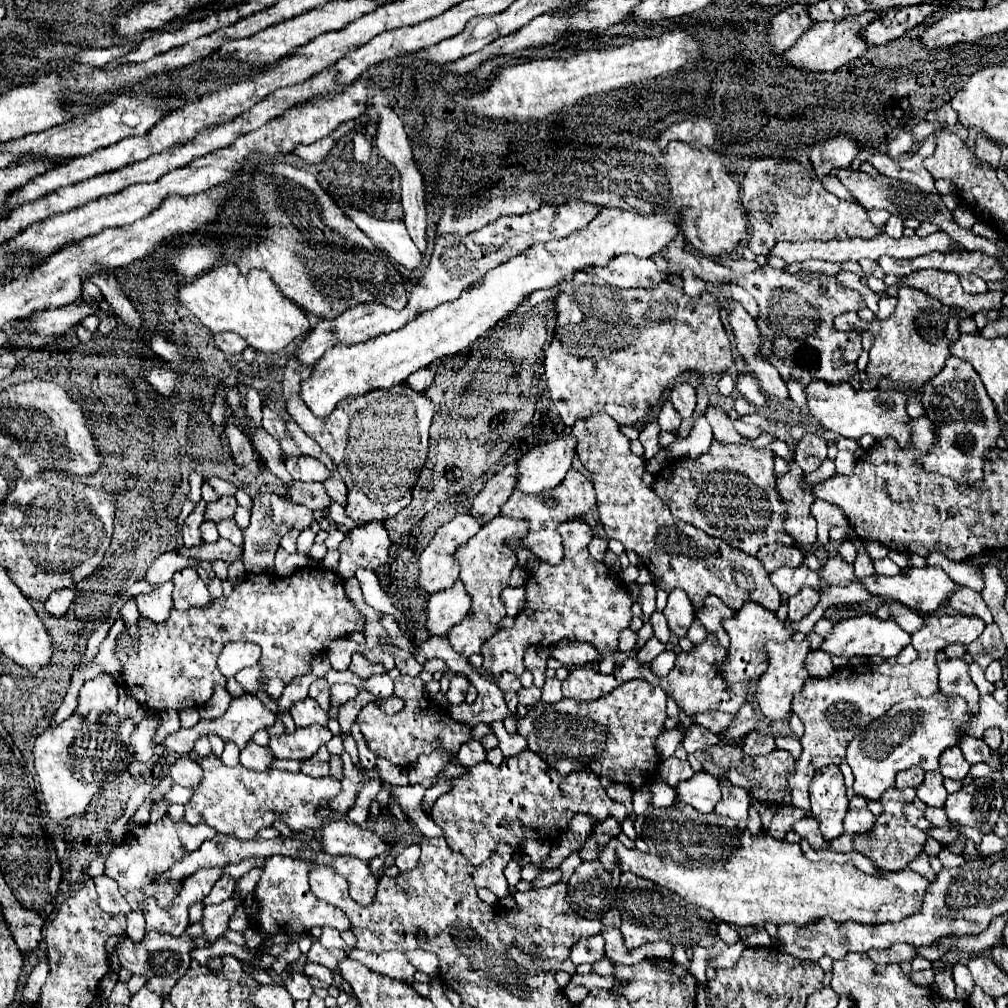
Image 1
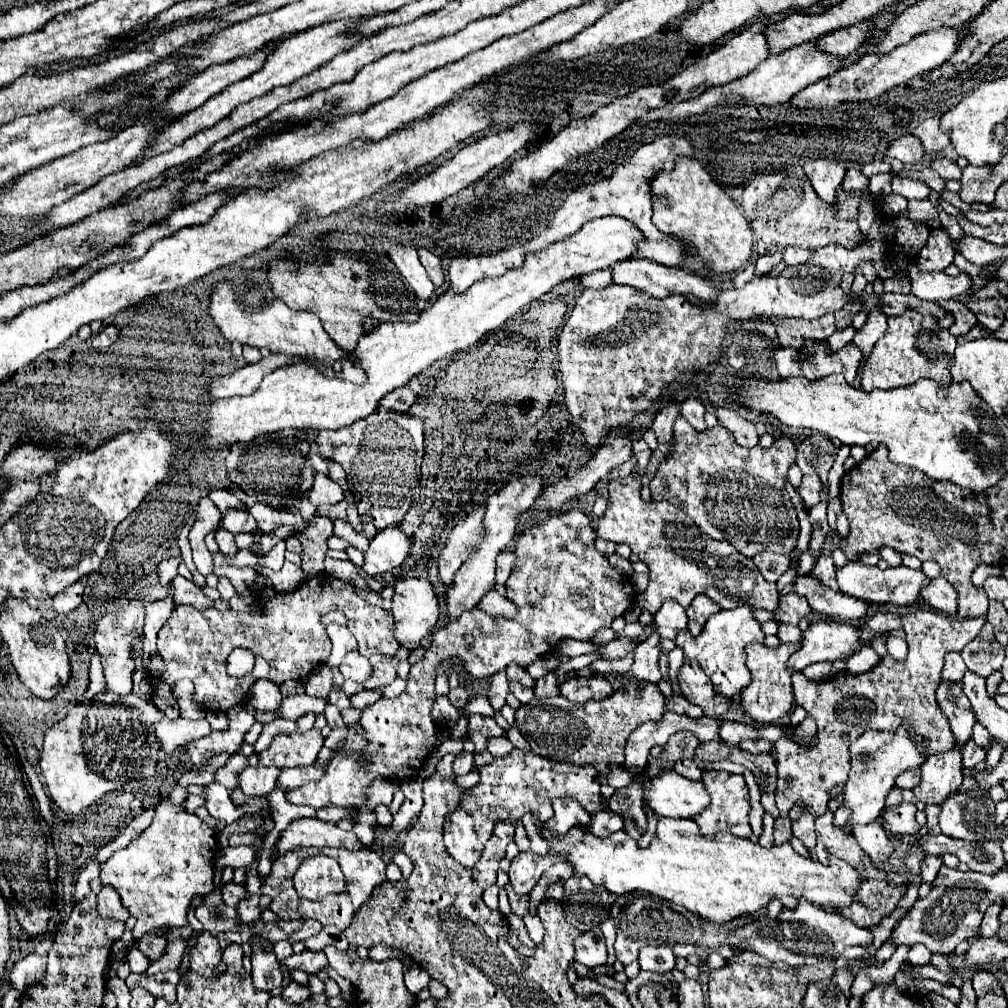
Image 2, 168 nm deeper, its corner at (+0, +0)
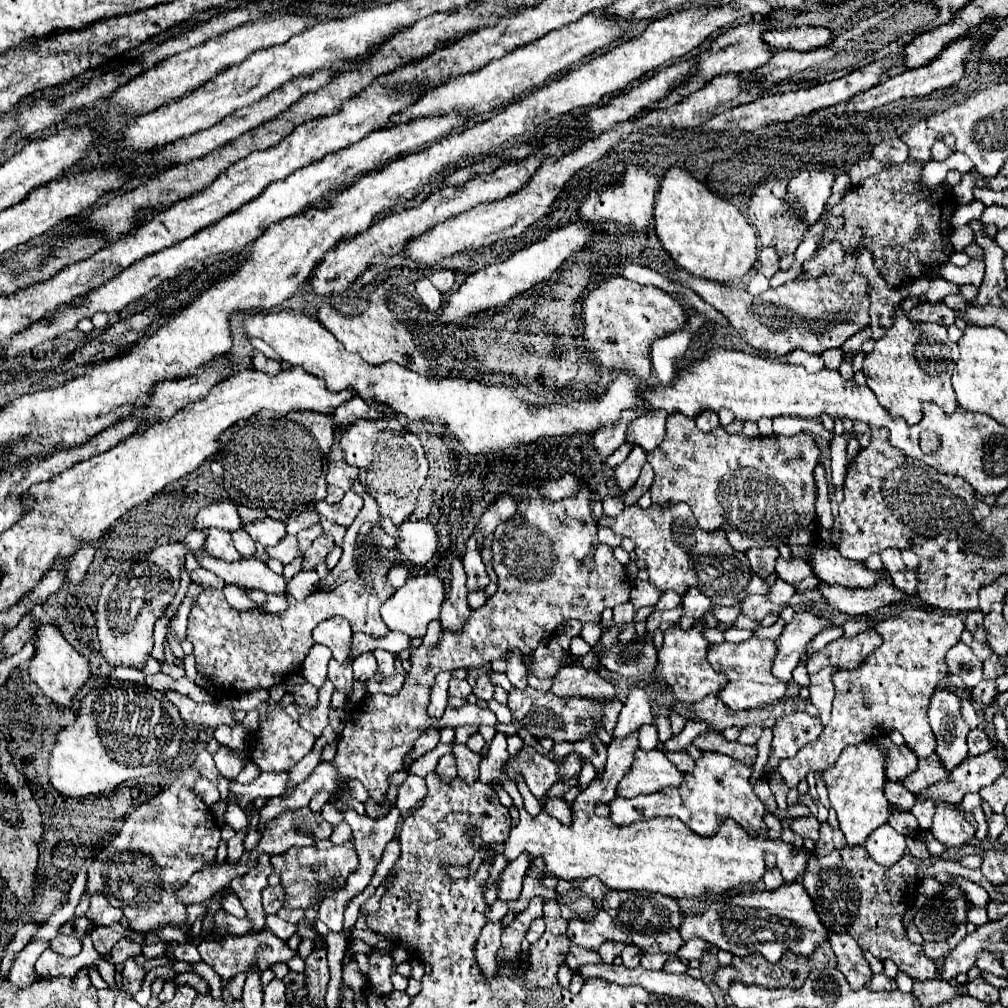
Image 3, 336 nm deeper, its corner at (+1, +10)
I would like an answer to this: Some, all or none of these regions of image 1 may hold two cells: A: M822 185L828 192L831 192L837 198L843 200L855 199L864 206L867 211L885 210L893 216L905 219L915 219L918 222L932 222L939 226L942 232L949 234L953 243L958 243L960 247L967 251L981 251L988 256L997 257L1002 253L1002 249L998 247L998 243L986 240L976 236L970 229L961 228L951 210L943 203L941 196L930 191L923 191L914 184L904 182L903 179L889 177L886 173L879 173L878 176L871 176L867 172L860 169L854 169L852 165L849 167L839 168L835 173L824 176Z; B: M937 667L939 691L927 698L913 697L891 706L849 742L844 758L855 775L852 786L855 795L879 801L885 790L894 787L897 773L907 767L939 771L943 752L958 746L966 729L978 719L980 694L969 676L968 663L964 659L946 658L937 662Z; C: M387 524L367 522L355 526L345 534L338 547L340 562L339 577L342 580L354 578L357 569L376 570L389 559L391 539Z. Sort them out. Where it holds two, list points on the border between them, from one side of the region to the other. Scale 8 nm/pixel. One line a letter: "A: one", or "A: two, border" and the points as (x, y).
A: two, border (835, 173), (840, 183), (853, 198)
B: two, border (940, 688), (944, 693), (959, 695), (965, 700), (968, 707), (976, 712)
C: one

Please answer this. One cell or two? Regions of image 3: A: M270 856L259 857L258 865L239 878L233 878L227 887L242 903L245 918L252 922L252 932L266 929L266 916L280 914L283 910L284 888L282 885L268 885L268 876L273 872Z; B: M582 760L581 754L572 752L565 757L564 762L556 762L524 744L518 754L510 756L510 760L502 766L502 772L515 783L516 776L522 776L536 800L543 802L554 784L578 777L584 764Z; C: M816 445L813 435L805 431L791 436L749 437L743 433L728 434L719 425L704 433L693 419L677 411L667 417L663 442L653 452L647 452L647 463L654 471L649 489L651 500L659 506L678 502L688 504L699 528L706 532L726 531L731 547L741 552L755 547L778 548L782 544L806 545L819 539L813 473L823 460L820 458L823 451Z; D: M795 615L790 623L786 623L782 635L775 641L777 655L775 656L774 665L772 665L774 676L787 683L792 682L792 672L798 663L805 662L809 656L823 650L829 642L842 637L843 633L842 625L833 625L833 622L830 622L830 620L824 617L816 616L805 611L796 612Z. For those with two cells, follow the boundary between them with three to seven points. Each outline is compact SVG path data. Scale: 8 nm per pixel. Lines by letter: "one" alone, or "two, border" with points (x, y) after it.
A: two, border (268, 885), (260, 893), (261, 905), (267, 914)
B: one
C: one
D: two, border (833, 625), (823, 629), (813, 638), (800, 658), (802, 661)

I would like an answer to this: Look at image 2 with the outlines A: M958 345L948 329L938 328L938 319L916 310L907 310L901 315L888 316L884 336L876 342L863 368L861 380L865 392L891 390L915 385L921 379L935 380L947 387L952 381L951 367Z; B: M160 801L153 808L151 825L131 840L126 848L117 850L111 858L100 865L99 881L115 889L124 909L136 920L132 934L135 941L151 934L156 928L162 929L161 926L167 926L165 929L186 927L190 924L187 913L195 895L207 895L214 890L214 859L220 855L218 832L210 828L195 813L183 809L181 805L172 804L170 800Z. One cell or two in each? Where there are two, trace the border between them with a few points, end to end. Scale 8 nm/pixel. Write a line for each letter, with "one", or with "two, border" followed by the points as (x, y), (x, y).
A: one
B: one

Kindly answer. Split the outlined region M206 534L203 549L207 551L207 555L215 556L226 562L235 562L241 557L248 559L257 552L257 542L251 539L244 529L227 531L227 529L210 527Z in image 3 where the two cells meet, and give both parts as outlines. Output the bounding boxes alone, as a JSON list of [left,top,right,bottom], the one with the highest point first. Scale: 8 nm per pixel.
[[203,527,241,562],[231,529,256,558]]

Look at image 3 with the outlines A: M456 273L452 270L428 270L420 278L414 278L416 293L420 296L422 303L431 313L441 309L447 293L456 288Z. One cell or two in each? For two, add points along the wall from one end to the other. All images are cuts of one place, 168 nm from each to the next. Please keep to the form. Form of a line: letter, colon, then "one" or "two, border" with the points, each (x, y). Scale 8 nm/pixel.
A: two, border (426, 273), (426, 277), (445, 296)

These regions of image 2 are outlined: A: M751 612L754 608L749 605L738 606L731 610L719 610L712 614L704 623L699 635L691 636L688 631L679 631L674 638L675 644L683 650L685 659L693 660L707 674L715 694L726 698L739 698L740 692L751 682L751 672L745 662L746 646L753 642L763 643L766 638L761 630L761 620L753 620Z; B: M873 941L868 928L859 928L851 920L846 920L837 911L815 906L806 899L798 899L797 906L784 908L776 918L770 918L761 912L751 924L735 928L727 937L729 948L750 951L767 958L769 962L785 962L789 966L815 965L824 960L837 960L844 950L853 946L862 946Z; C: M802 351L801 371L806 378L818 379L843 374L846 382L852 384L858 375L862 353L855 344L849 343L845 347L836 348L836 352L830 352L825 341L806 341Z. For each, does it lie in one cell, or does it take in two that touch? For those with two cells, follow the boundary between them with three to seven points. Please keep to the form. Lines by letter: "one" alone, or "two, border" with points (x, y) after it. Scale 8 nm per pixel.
A: one
B: one
C: one

